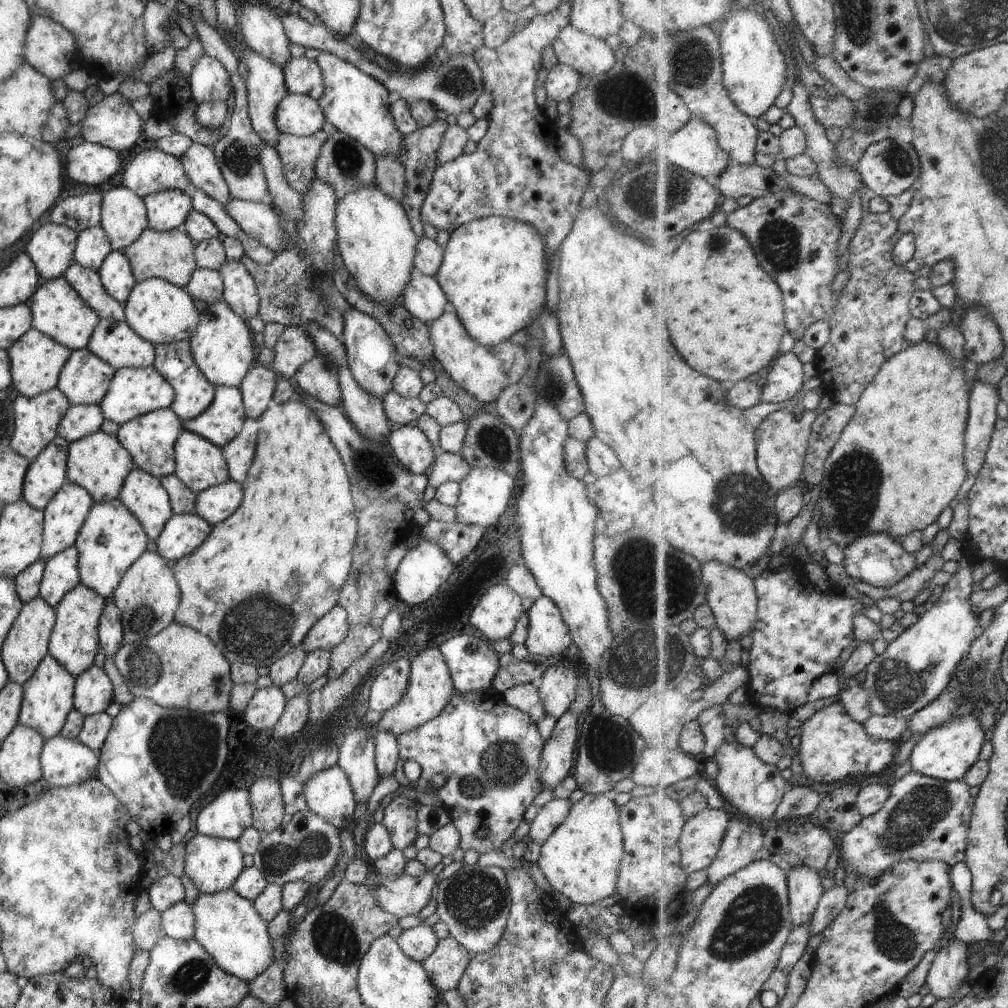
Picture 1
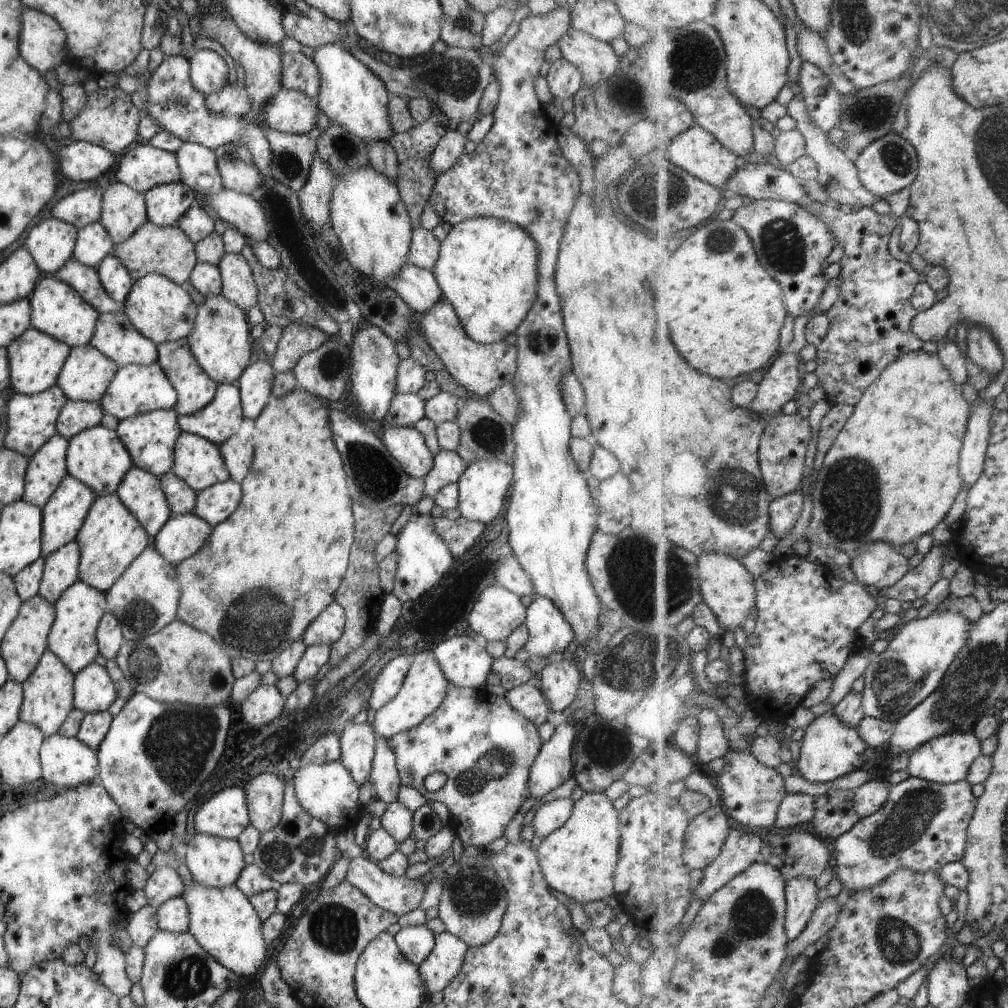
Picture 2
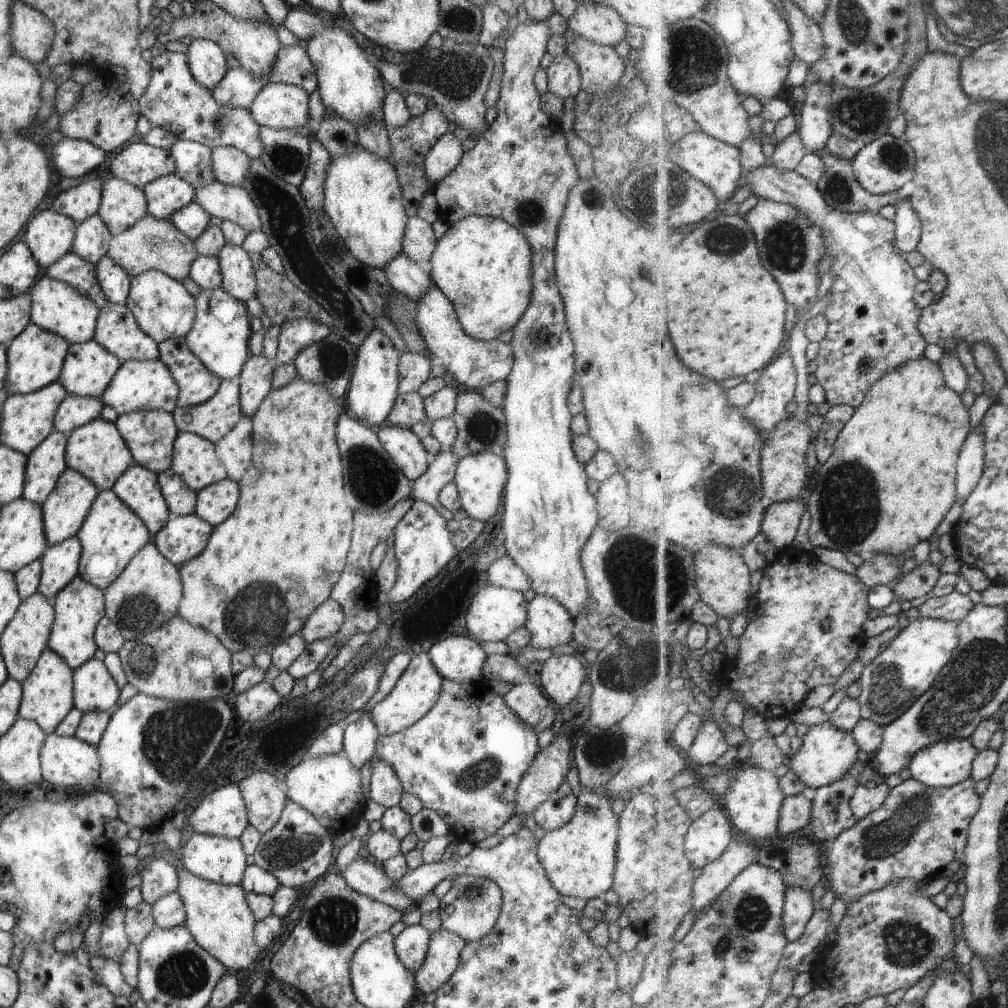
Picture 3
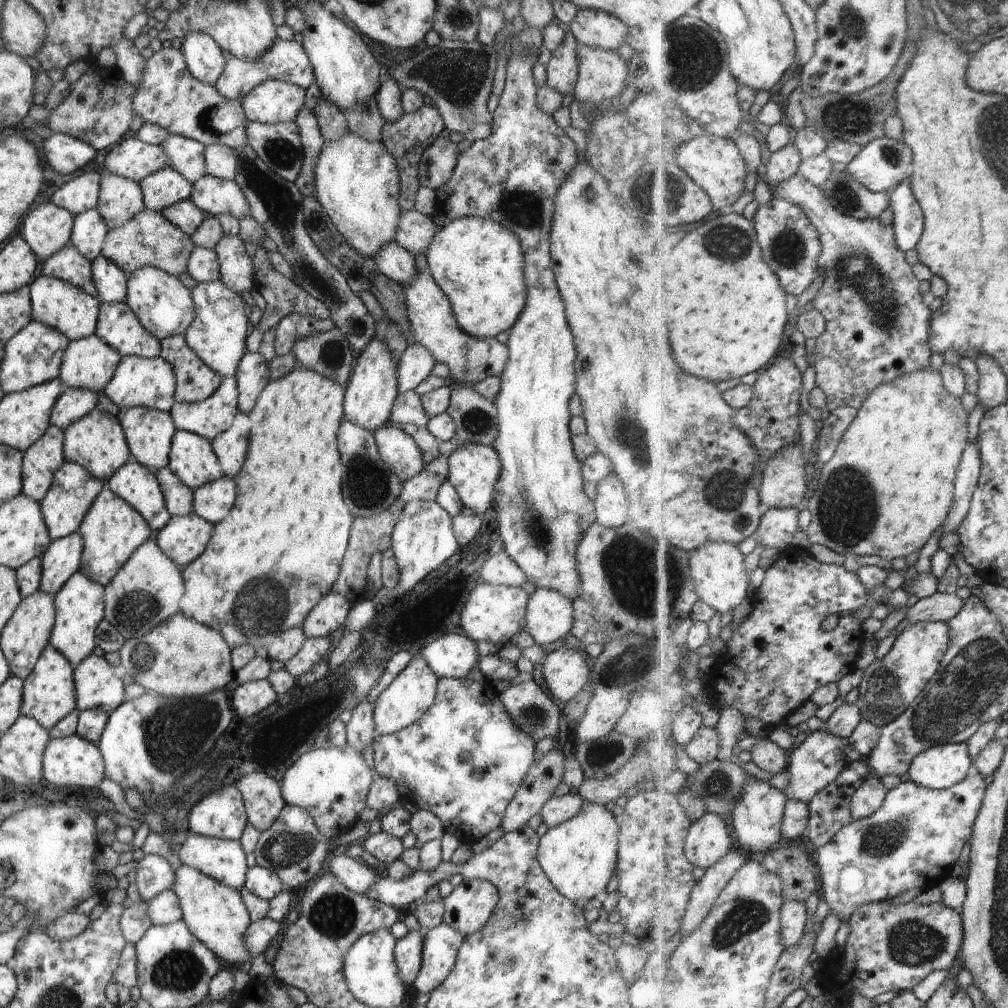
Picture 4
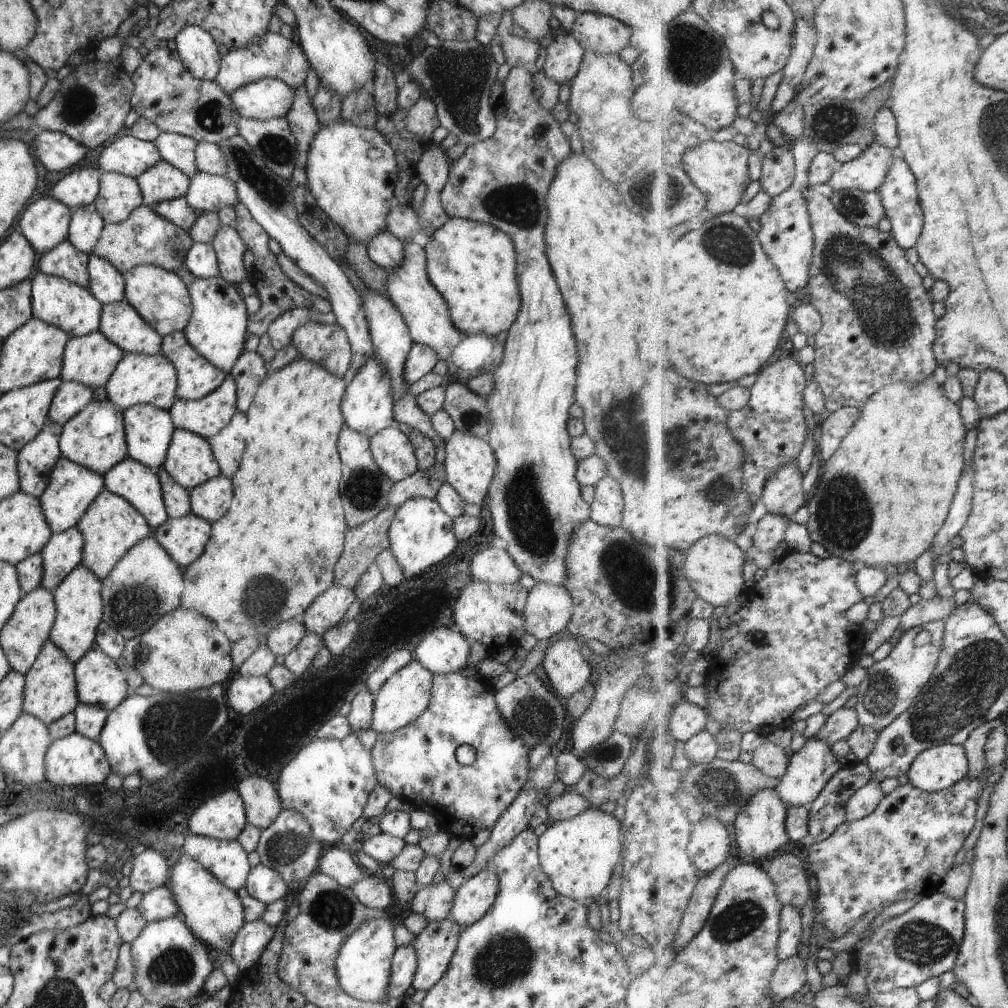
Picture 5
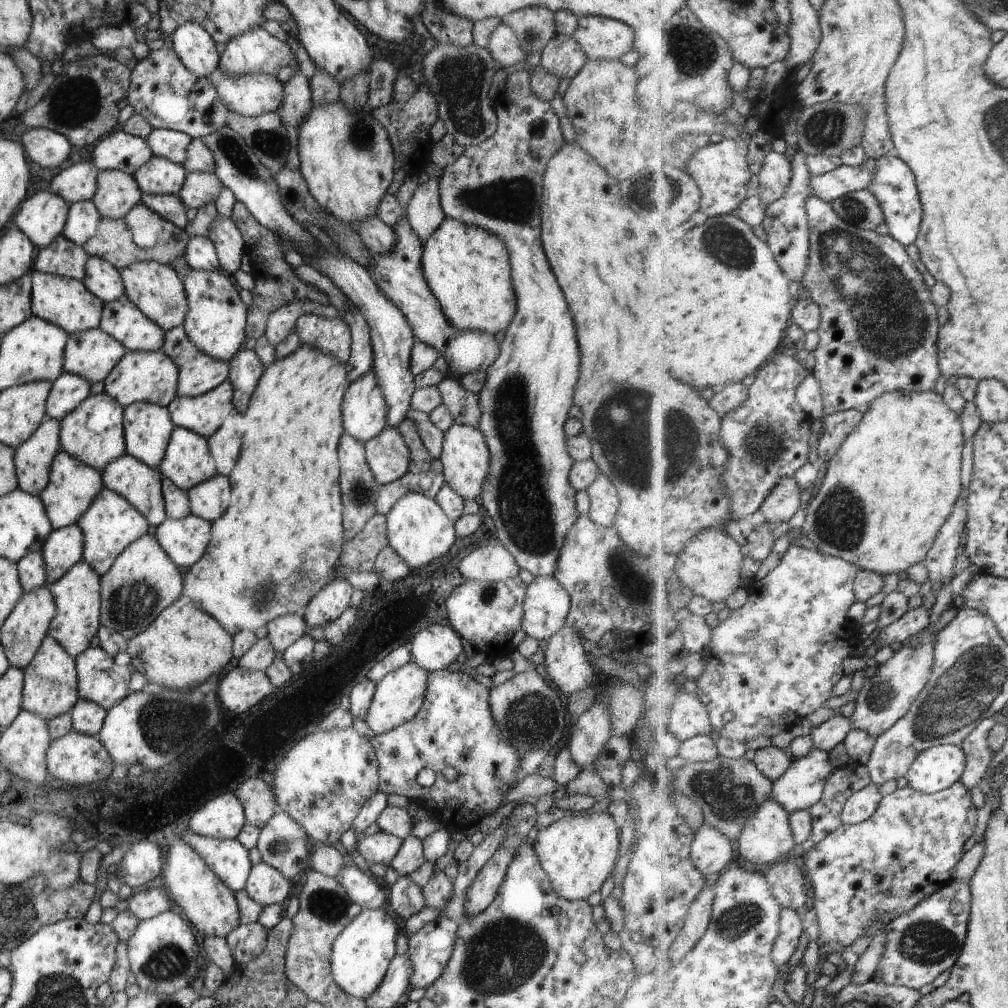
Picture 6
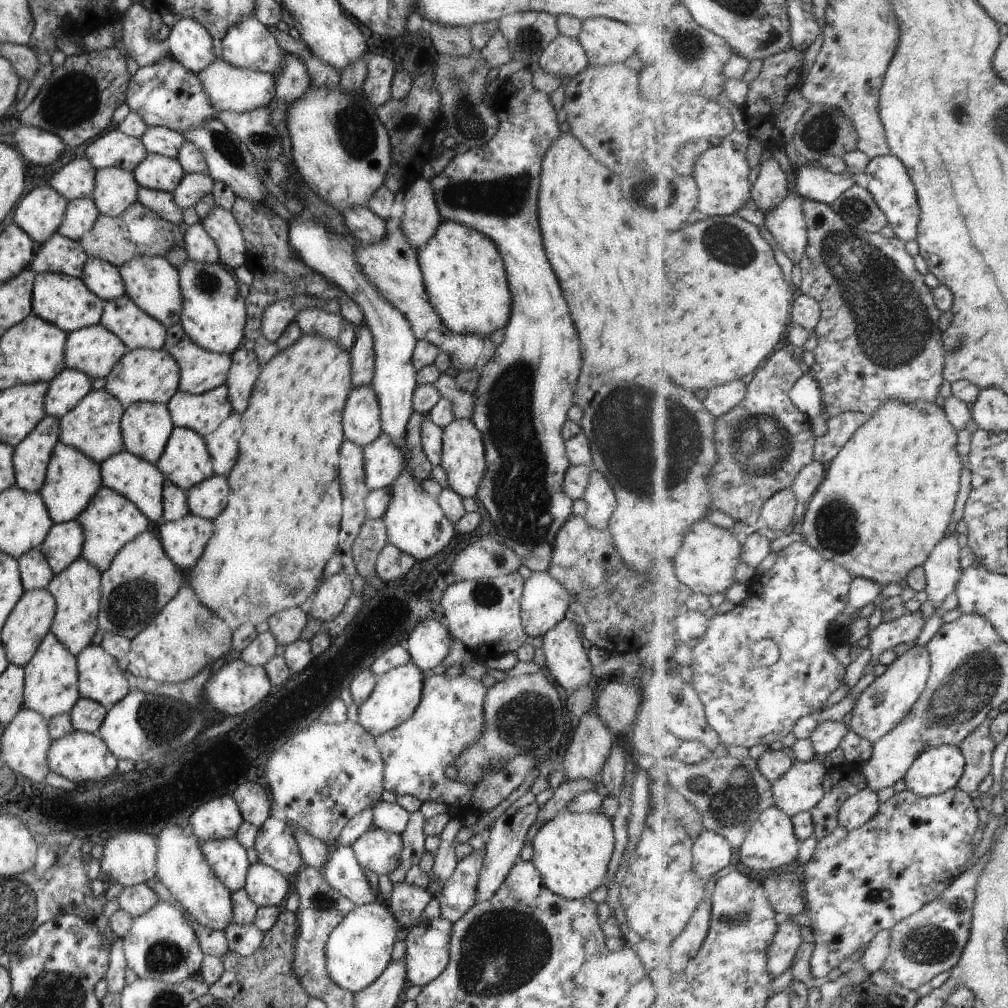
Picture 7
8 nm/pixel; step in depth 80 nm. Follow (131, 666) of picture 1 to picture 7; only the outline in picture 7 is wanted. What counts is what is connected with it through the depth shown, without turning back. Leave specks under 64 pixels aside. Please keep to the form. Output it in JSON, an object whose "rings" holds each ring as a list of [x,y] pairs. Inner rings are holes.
{"rings":[[[187,586],[175,593],[175,596],[161,608],[151,622],[130,640],[130,652],[134,657],[141,656],[146,662],[147,678],[162,682],[181,682],[197,674],[204,666],[213,663],[229,652],[232,646],[232,631],[213,611],[199,604],[195,593]]]}

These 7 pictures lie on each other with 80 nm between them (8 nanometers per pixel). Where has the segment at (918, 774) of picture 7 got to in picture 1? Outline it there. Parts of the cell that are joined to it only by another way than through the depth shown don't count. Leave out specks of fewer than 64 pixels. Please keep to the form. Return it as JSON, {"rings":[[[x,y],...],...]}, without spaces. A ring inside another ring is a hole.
{"rings":[[[979,714],[955,717],[949,722],[931,728],[919,739],[909,756],[912,770],[936,779],[963,781],[974,764],[979,762],[981,748],[989,739],[990,734],[984,731]]]}

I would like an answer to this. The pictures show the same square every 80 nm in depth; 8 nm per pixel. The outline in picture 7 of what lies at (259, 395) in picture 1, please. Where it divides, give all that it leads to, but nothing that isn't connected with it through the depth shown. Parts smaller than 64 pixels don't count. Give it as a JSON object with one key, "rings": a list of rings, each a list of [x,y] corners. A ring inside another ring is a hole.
{"rings":[[[243,346],[235,349],[230,357],[231,364],[226,374],[225,384],[232,410],[241,414],[247,408],[248,398],[261,365],[257,362],[253,350],[246,350]]]}

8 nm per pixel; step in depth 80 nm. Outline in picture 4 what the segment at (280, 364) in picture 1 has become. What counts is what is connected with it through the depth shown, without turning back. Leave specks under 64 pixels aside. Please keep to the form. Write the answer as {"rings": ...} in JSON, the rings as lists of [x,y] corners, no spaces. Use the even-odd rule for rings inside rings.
{"rings":[[[289,312],[273,326],[273,330],[275,330],[273,340],[275,355],[283,356],[283,354],[292,351],[295,340],[304,338],[313,332],[329,330],[329,328],[334,328],[333,320],[330,320],[329,317],[325,320],[319,320],[319,318],[310,315]]]}

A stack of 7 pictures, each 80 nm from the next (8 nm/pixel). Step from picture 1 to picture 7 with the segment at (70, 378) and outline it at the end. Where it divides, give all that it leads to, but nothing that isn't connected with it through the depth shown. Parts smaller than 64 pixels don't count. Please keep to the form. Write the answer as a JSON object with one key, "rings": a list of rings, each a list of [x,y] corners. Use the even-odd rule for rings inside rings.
{"rings":[[[101,323],[66,333],[64,366],[84,372],[91,380],[103,379],[128,348]]]}

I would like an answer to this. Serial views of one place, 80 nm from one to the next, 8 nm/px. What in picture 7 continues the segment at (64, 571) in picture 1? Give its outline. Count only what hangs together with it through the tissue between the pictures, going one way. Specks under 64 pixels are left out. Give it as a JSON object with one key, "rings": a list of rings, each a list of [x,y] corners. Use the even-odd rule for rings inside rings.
{"rings":[[[73,519],[53,523],[37,548],[43,553],[47,564],[56,575],[80,557],[83,541],[82,528],[76,519]]]}

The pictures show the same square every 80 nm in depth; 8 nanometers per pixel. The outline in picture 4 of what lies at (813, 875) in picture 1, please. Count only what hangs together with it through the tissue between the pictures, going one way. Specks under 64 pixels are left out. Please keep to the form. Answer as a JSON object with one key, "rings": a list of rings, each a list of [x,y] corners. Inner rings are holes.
{"rings":[[[786,900],[781,912],[782,941],[786,948],[799,946],[805,937],[805,928],[810,928],[812,920],[807,916],[805,902],[799,900]]]}

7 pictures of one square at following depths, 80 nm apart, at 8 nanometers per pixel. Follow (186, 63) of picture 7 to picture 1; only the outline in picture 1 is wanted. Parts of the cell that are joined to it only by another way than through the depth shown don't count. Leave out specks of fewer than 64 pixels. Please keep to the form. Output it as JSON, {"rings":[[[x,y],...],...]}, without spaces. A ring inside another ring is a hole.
{"rings":[[[205,54],[197,59],[188,76],[192,99],[199,103],[221,103],[233,90],[228,72],[214,58]]]}

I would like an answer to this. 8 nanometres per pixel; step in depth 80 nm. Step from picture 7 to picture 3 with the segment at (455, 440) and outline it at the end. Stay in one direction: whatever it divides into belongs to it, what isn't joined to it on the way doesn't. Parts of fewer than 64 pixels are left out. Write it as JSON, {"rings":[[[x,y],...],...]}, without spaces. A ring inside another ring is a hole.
{"rings":[[[473,452],[473,454],[467,454],[467,456],[461,456],[457,466],[455,466],[455,472],[453,472],[452,482],[457,488],[461,508],[465,511],[465,514],[473,520],[489,520],[491,516],[497,512],[497,506],[499,506],[501,490],[503,490],[503,484],[505,484],[505,462],[503,458],[491,454],[491,452]]]}

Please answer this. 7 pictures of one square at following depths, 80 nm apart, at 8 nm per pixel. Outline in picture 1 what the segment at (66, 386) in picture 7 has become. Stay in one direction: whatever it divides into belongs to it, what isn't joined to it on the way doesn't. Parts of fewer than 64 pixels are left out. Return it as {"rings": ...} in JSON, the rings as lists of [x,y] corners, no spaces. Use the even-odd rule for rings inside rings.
{"rings":[[[69,405],[58,422],[56,436],[68,443],[76,441],[98,431],[104,419],[99,405]]]}

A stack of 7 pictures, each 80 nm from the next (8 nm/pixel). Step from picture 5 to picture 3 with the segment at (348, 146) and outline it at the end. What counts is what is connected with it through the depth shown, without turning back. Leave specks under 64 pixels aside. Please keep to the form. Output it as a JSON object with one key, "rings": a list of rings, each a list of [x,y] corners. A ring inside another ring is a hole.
{"rings":[[[360,146],[350,153],[330,158],[324,174],[322,191],[324,194],[322,209],[327,213],[330,223],[355,260],[362,265],[382,269],[401,252],[401,236],[403,236],[408,217],[403,208],[396,170],[389,160],[377,158]]]}

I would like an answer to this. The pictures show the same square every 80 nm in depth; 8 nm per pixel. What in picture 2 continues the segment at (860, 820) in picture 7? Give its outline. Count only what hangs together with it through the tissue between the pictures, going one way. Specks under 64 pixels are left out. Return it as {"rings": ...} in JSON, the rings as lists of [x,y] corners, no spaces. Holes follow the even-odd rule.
{"rings":[[[871,780],[856,791],[854,806],[860,819],[876,814],[889,800],[890,784],[881,780]]]}

